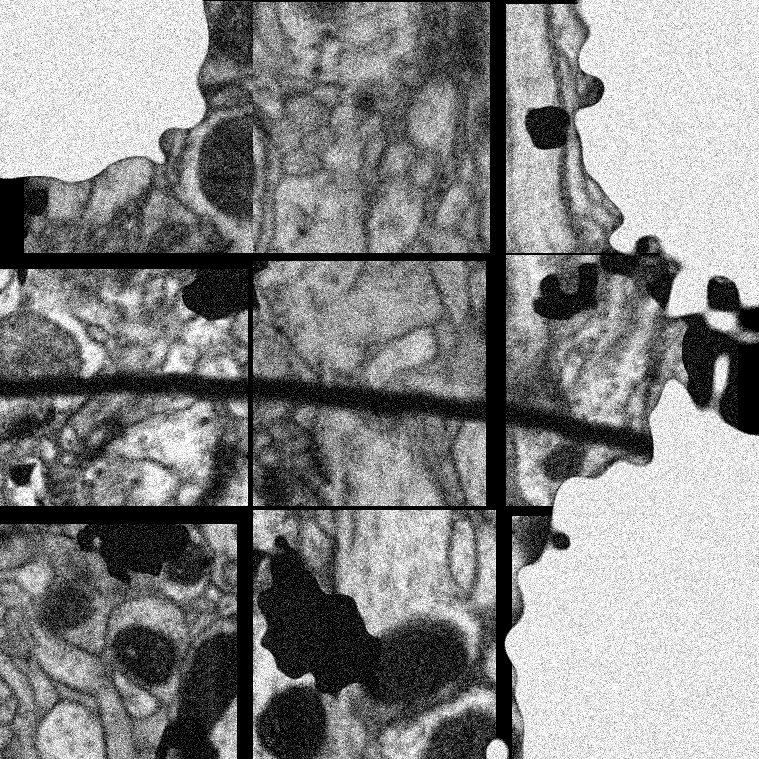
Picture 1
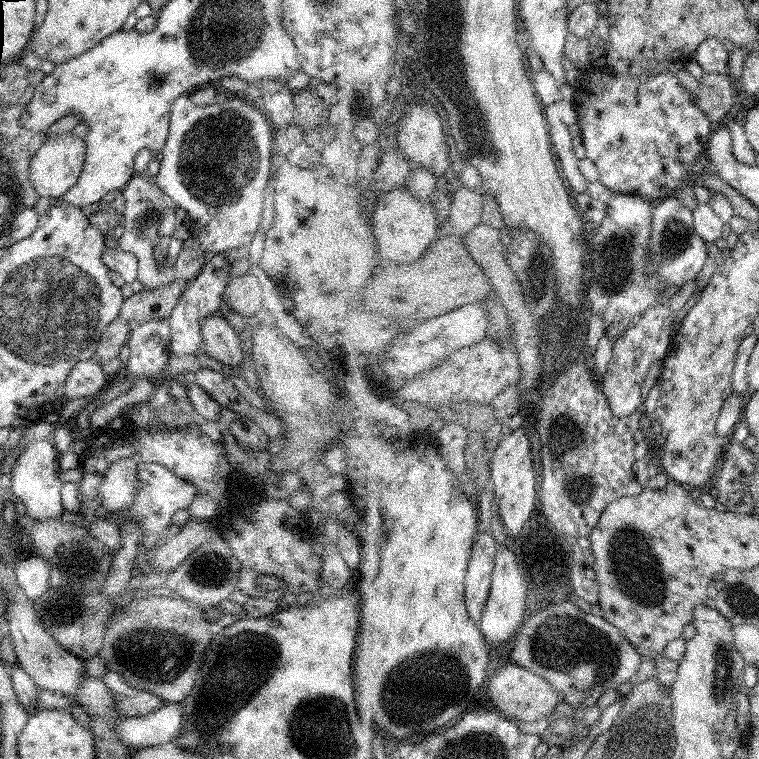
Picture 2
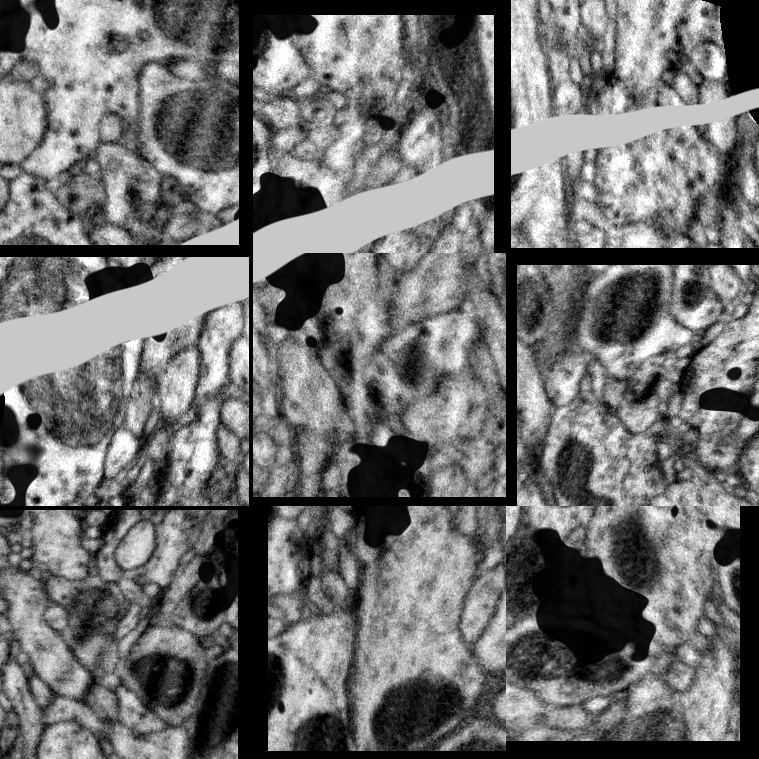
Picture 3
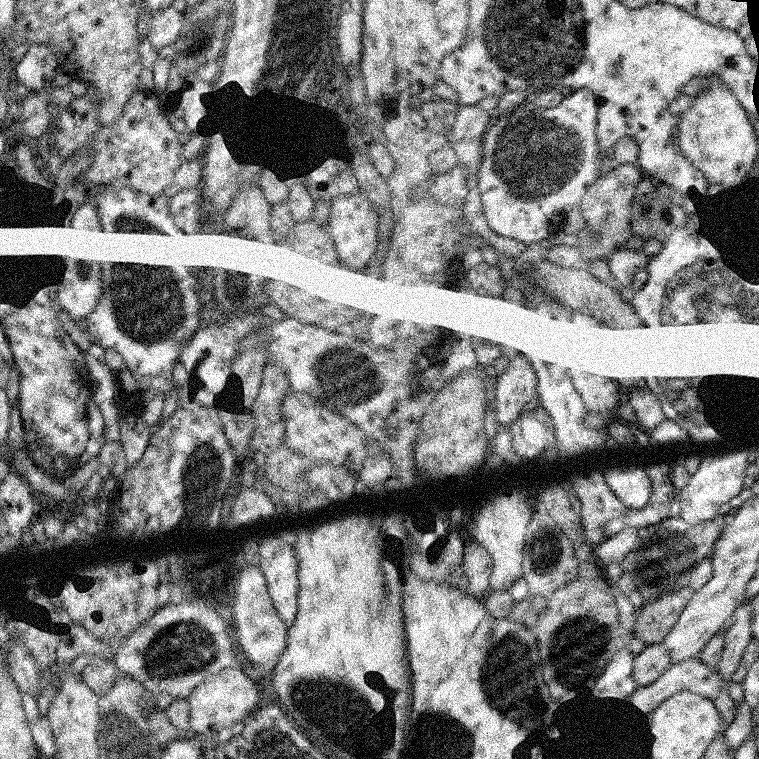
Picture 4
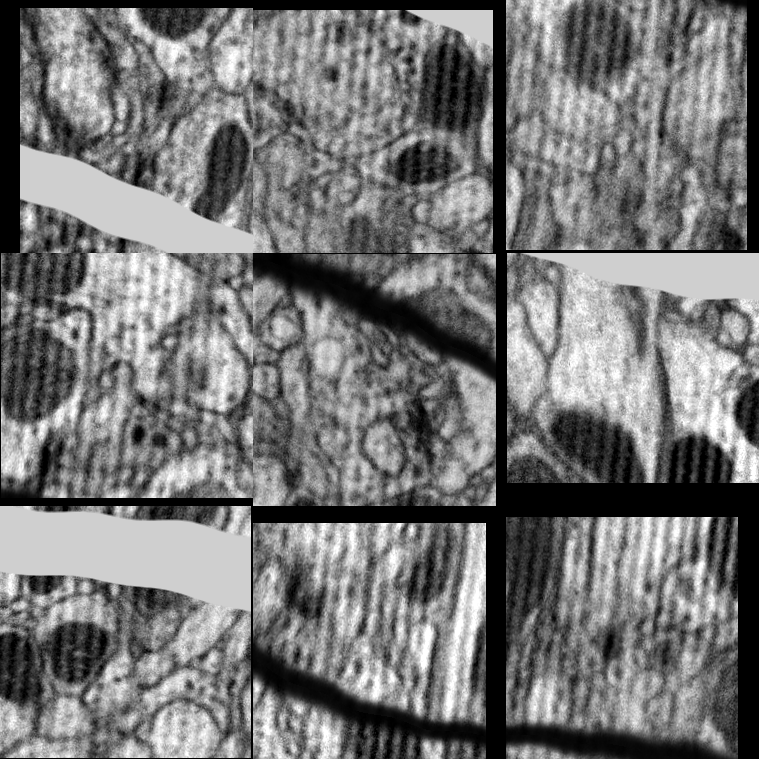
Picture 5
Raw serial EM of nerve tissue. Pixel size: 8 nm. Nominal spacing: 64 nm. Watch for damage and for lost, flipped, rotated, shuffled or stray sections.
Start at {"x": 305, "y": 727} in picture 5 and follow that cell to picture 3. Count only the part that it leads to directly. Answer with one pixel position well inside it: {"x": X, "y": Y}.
{"x": 694, "y": 307}

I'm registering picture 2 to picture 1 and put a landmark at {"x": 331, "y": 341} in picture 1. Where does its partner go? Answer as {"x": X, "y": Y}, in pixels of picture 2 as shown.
{"x": 351, "y": 325}

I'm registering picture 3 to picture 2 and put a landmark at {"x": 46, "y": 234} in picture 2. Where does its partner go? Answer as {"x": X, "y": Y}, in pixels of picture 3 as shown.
{"x": 20, "y": 210}

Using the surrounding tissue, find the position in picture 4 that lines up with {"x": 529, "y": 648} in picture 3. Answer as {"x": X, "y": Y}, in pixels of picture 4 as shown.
{"x": 204, "y": 636}

